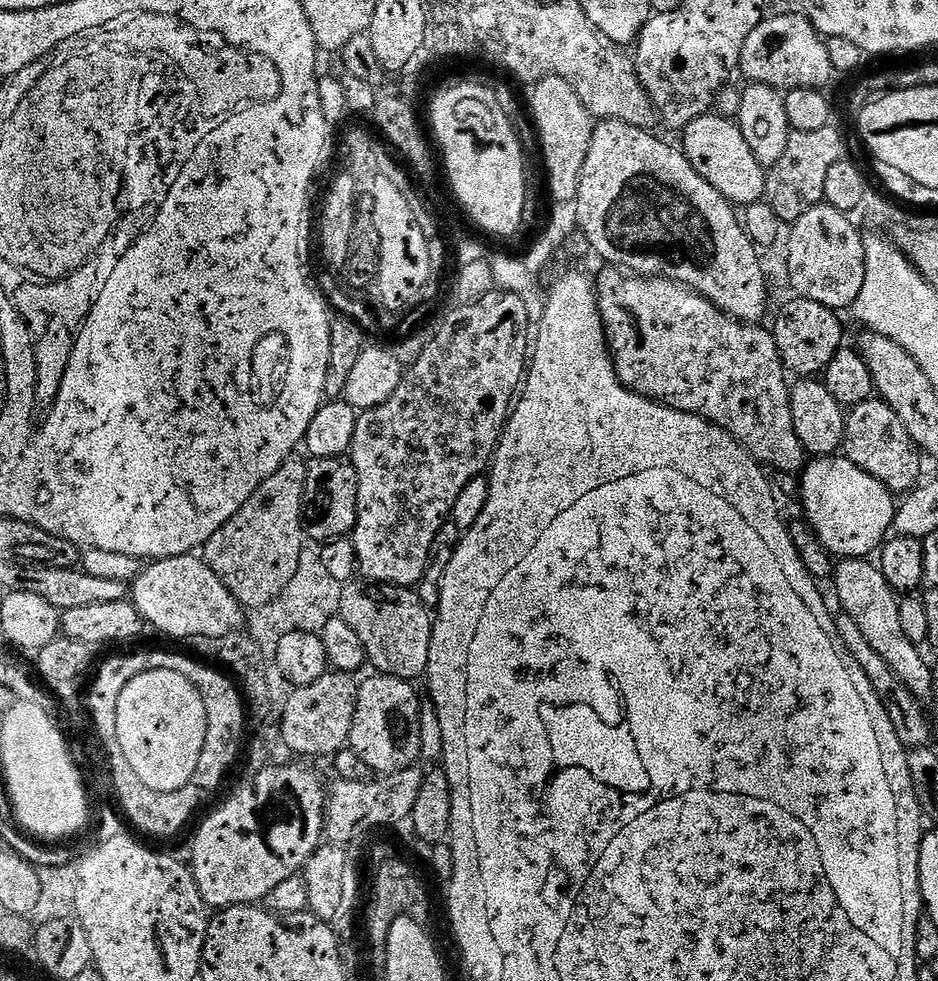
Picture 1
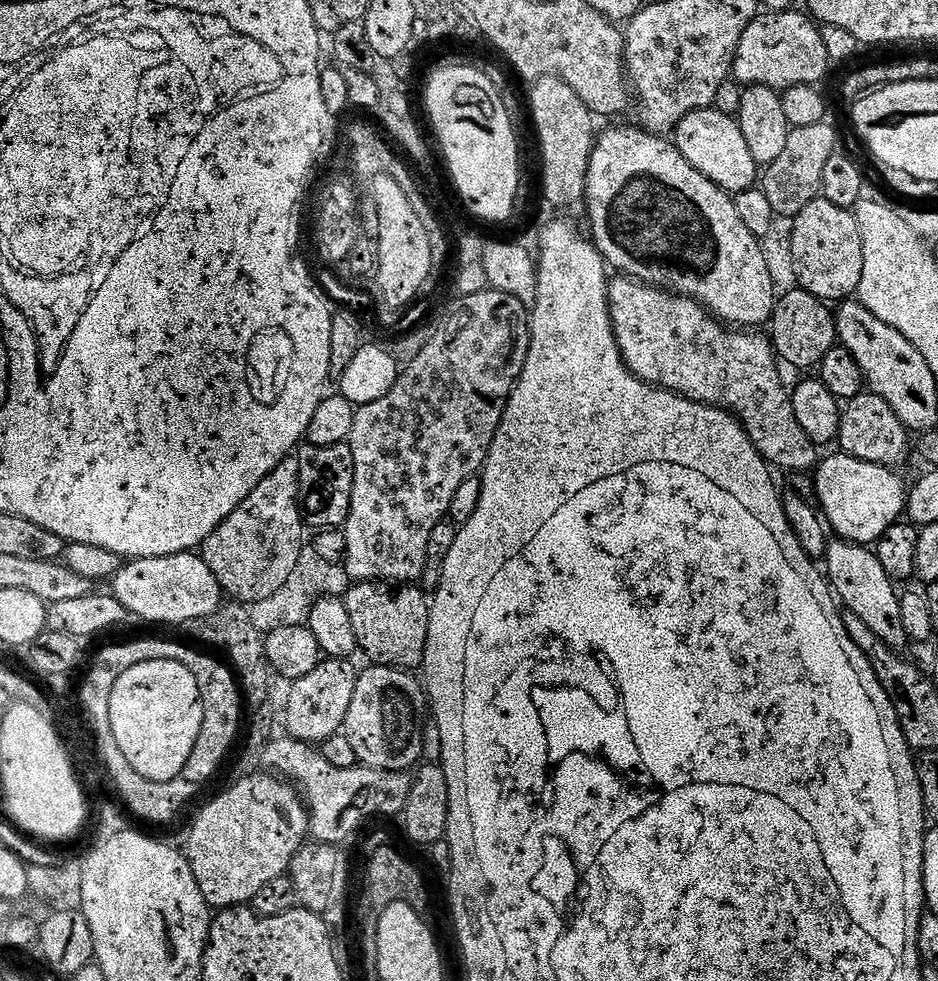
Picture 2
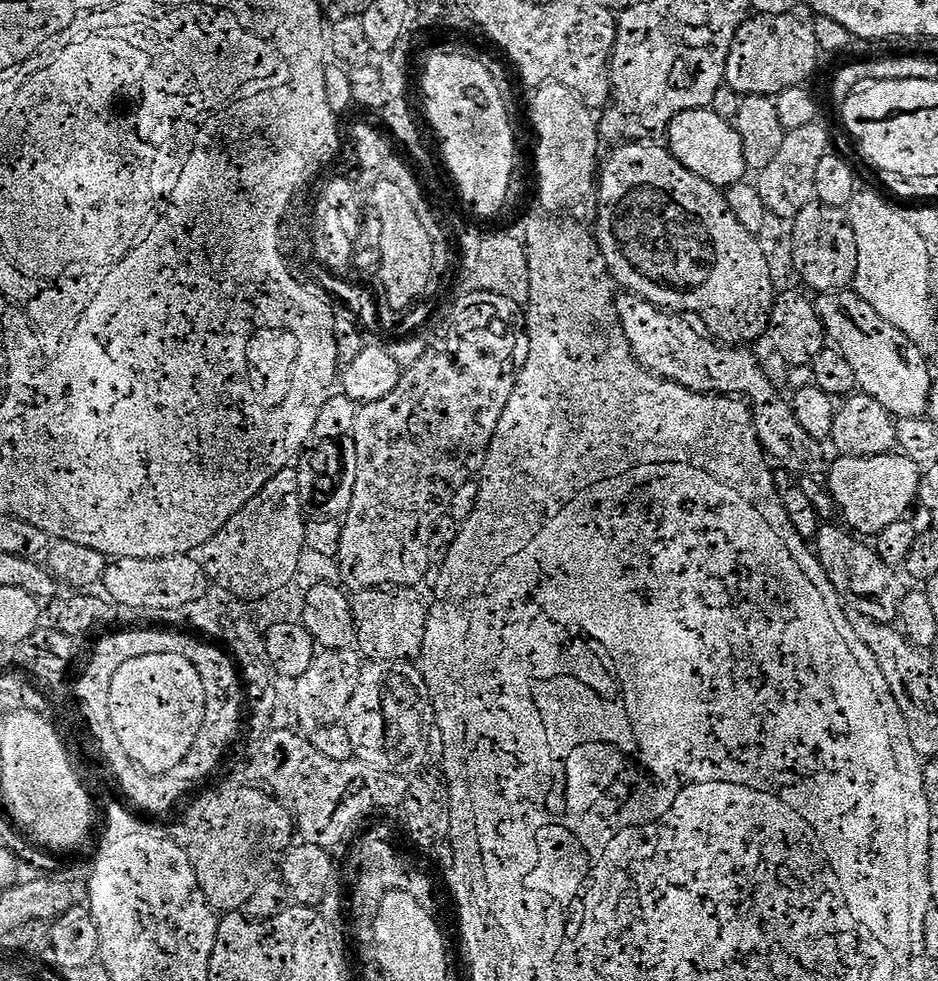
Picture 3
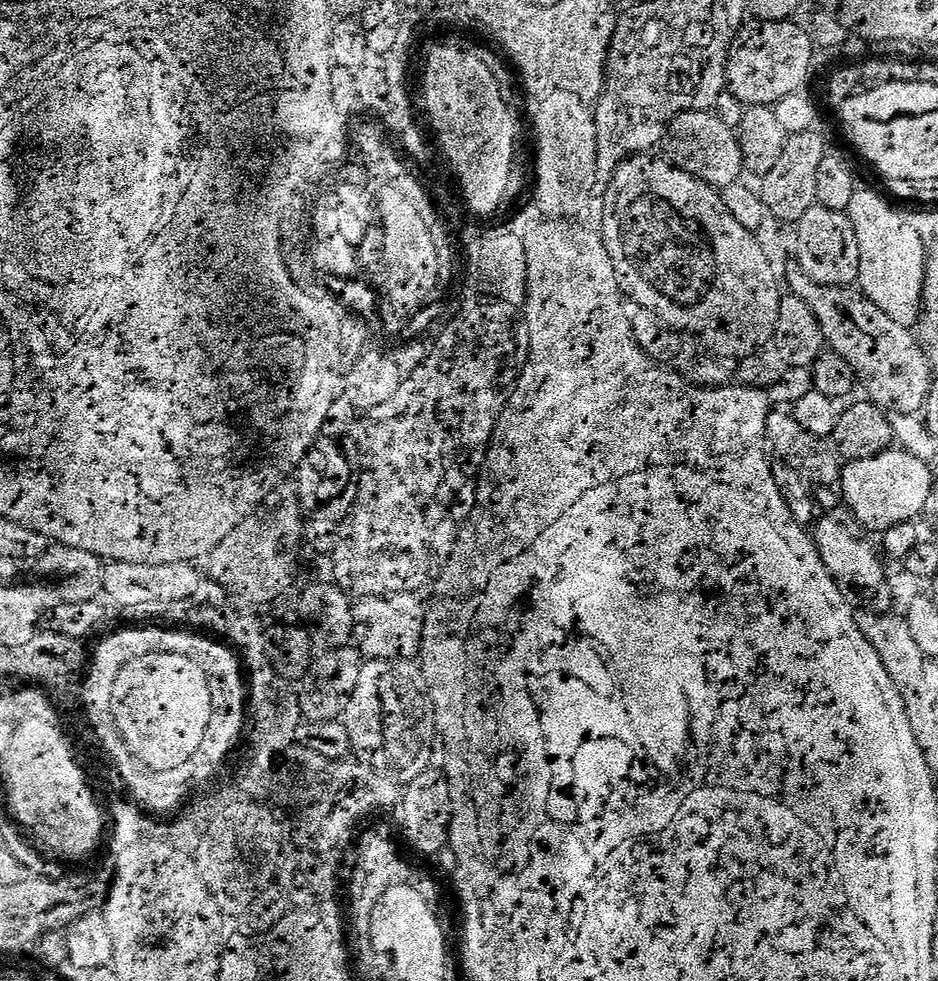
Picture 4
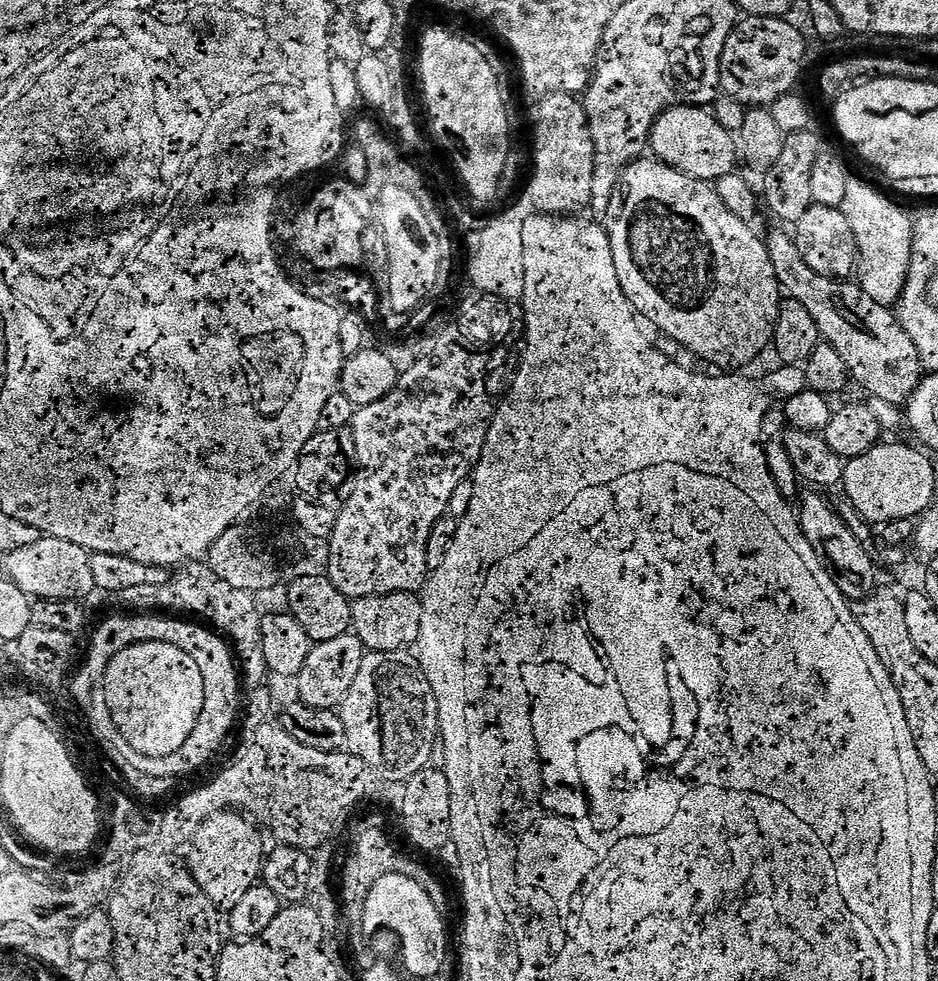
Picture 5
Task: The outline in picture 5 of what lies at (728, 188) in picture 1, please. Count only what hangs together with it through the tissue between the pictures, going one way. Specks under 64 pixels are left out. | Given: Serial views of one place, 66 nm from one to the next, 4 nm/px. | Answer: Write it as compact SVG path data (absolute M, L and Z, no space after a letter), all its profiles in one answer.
M685 106L682 108L671 108L666 110L656 119L656 125L652 127L650 133L650 141L652 140L651 155L655 159L661 160L664 164L668 164L674 170L678 170L682 174L686 174L690 178L698 178L715 182L724 176L733 175L735 164L738 164L738 144L732 136L715 120L714 117L700 106Z

